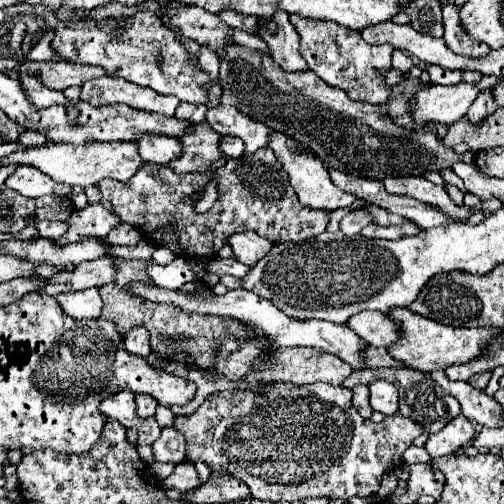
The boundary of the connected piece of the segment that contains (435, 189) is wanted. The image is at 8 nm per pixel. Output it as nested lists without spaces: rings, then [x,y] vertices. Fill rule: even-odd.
[[[388,177],[384,181],[384,185],[386,185],[388,193],[414,197],[420,203],[440,209],[446,217],[452,217],[452,221],[464,221],[472,213],[476,213],[474,209],[470,209],[466,205],[456,205],[448,197],[448,193],[442,185],[434,185],[432,181],[428,181],[424,177]]]

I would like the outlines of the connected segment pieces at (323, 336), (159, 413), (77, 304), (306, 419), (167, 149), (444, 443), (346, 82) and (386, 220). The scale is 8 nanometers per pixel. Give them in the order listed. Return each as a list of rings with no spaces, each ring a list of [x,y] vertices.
[[[138,281],[138,283],[128,287],[128,293],[134,293],[136,297],[144,297],[144,299],[154,301],[154,303],[172,303],[172,305],[184,309],[186,313],[232,317],[232,319],[238,319],[242,323],[256,325],[266,335],[270,335],[274,339],[274,345],[278,345],[278,347],[318,347],[322,351],[338,355],[348,365],[352,365],[352,369],[366,369],[364,349],[368,345],[364,345],[364,341],[360,341],[360,337],[356,337],[356,333],[352,333],[352,329],[348,329],[346,325],[332,325],[328,321],[316,321],[316,319],[310,319],[310,321],[290,319],[276,305],[272,305],[268,299],[262,299],[256,293],[246,291],[246,289],[232,289],[226,295],[204,297],[202,293],[184,293],[182,289],[172,291],[172,289],[162,289],[154,283],[148,283],[148,281]]]
[[[158,405],[155,418],[162,427],[174,427],[174,417],[176,417],[176,415],[174,415],[169,408],[166,408],[163,405]]]
[[[90,287],[84,291],[60,293],[56,299],[60,307],[66,311],[66,315],[74,319],[96,319],[102,313],[102,299],[96,287]]]
[[[314,383],[314,385],[272,385],[268,391],[264,391],[262,395],[252,395],[240,389],[228,389],[228,391],[220,391],[220,393],[212,393],[206,397],[206,401],[192,413],[192,415],[178,415],[176,417],[176,429],[184,435],[186,439],[186,459],[196,463],[196,461],[204,461],[212,471],[226,471],[230,475],[234,475],[236,479],[244,481],[250,491],[252,497],[262,499],[262,501],[300,501],[306,497],[330,497],[330,499],[350,499],[354,495],[358,497],[370,497],[378,491],[380,487],[380,479],[386,471],[400,467],[402,465],[402,453],[412,445],[412,441],[424,433],[422,425],[416,425],[412,419],[406,419],[404,415],[390,415],[384,417],[384,421],[380,423],[372,423],[370,419],[362,419],[358,415],[358,411],[352,407],[350,403],[352,399],[352,391],[346,387],[336,387],[336,385],[328,385],[328,383]]]
[[[144,135],[138,139],[140,145],[140,155],[146,163],[158,163],[158,165],[168,165],[182,153],[180,139],[176,137],[164,137],[164,135]]]
[[[458,415],[444,429],[428,437],[426,449],[430,457],[442,457],[454,453],[460,447],[466,447],[474,439],[474,435],[476,435],[474,425],[464,415]]]
[[[290,15],[290,23],[294,25],[294,29],[300,35],[300,55],[306,59],[308,69],[314,71],[320,79],[324,79],[328,85],[340,87],[348,93],[348,97],[356,99],[356,101],[364,101],[364,103],[374,103],[374,105],[382,105],[388,101],[390,97],[390,87],[384,83],[384,71],[388,71],[392,67],[392,45],[368,45],[362,37],[360,31],[336,25],[332,21],[320,21],[320,19],[306,19],[300,15]]]
[[[368,205],[368,209],[374,215],[374,223],[378,223],[378,225],[402,225],[402,223],[408,223],[402,217],[396,217],[396,215],[392,215],[386,209],[380,209],[376,205]]]

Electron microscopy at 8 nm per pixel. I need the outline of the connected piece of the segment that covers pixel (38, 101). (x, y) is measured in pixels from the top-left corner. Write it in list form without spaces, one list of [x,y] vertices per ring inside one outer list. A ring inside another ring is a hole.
[[[20,73],[18,83],[20,83],[20,87],[24,89],[28,101],[32,101],[32,105],[36,105],[36,109],[44,109],[44,107],[56,105],[56,101],[58,101],[58,103],[64,103],[66,107],[74,107],[74,103],[72,103],[70,99],[66,99],[62,93],[56,93],[56,91],[48,89],[48,87],[42,85],[36,77],[28,77],[28,75]],[[58,97],[62,97],[62,99],[58,99]]]

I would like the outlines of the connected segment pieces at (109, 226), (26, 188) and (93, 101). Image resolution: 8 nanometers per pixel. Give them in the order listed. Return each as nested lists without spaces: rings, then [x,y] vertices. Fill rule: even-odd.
[[[100,203],[88,205],[80,211],[72,211],[68,219],[68,231],[54,243],[68,245],[68,243],[78,243],[84,237],[104,239],[118,223],[120,223],[120,217],[116,213],[106,211]]]
[[[18,165],[16,173],[8,177],[6,185],[24,197],[42,197],[42,195],[64,197],[64,195],[70,195],[72,191],[70,185],[56,183],[54,179],[40,173],[38,169],[32,169],[30,165]]]
[[[98,77],[94,81],[86,81],[82,85],[82,97],[80,99],[90,103],[92,107],[124,103],[132,109],[160,113],[166,117],[172,117],[178,103],[180,103],[176,97],[160,95],[152,89],[144,89],[136,83],[124,81],[120,77],[118,79],[116,77]]]

